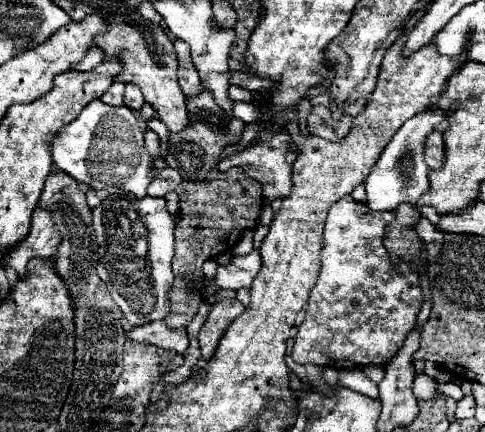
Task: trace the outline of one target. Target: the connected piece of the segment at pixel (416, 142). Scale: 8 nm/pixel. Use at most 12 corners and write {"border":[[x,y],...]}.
{"border":[[431,104],[385,146],[365,182],[371,210],[419,206],[429,190],[425,142],[449,112]]}

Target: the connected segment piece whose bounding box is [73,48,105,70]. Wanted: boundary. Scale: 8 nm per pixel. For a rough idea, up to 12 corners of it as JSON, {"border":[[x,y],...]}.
{"border":[[91,48],[75,70],[91,70],[105,60],[101,48]]}

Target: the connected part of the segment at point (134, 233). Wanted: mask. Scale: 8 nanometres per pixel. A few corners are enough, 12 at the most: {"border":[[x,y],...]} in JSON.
{"border":[[165,198],[91,210],[97,276],[129,324],[169,314]]}

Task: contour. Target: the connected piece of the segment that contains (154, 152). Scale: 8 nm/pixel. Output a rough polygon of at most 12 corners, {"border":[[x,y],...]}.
{"border":[[145,130],[145,144],[153,158],[159,156],[159,136]]}

